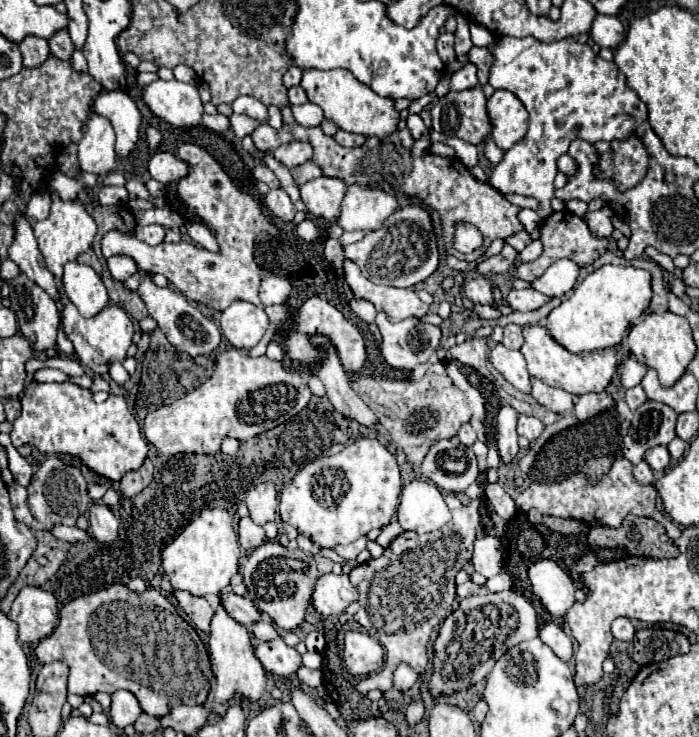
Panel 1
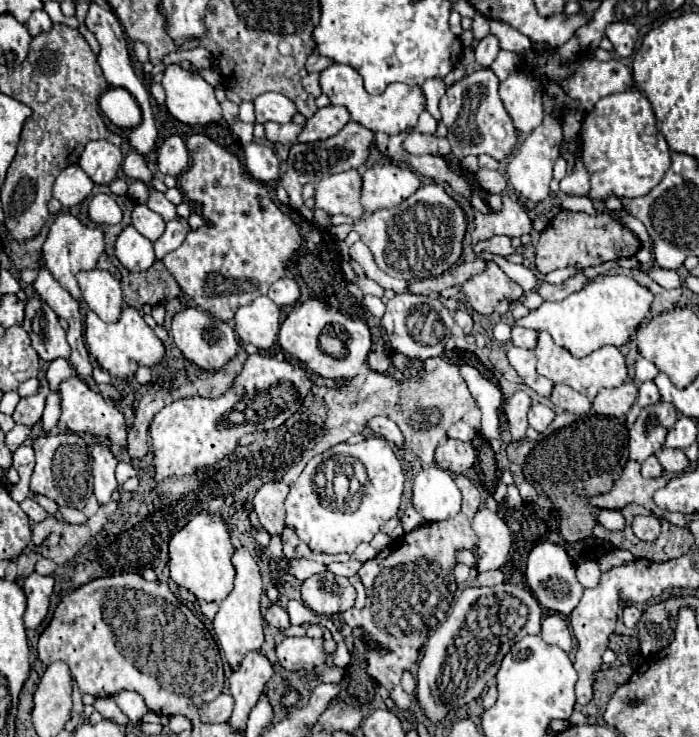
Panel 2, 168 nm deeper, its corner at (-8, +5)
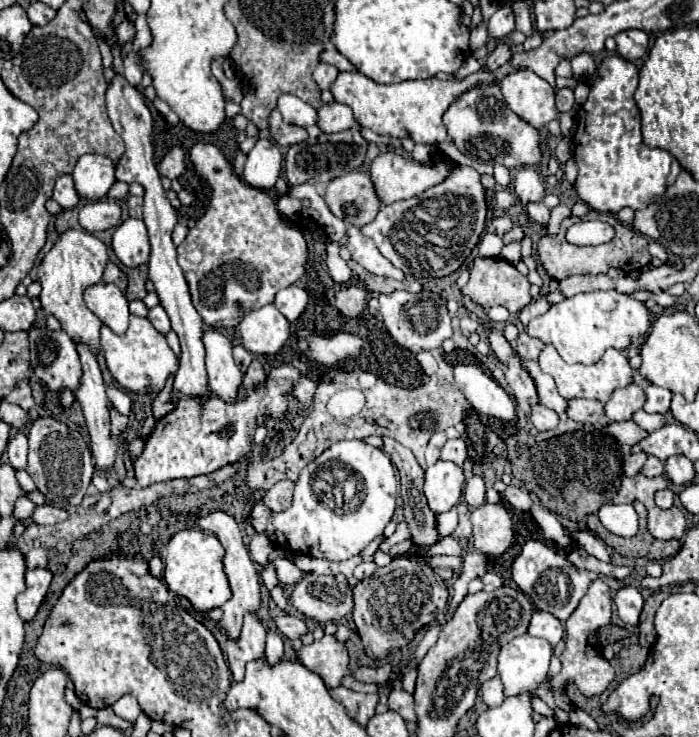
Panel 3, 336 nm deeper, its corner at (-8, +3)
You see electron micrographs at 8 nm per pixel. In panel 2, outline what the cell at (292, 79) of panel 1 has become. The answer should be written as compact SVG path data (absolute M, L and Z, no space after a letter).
M312 53L312 55L308 57L304 69L306 69L308 73L320 73L320 71L324 71L328 65L332 65L330 59L326 59L326 57L318 55L318 53Z

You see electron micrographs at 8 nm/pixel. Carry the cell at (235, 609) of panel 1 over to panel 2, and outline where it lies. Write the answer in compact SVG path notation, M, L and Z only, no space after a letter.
M272 603L272 605L266 609L266 623L268 623L270 627L276 627L276 629L288 627L290 621L288 621L286 609L282 609L278 603Z

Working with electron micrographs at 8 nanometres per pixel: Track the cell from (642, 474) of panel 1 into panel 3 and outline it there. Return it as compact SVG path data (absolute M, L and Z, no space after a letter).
M648 457L644 467L642 467L642 473L646 477L656 477L656 475L664 475L664 463L658 459L658 457Z

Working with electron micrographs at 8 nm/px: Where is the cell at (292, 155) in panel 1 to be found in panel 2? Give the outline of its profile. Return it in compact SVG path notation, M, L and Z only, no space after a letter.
M328 105L318 109L312 119L306 121L304 131L298 135L296 143L316 143L336 135L350 121L350 113L344 107Z

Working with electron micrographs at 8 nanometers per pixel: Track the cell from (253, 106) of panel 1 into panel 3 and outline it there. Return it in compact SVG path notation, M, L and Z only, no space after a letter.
M282 95L278 99L278 109L280 109L284 121L292 123L292 125L310 127L310 125L316 125L316 121L318 121L316 109L312 109L308 103L304 103L292 95Z

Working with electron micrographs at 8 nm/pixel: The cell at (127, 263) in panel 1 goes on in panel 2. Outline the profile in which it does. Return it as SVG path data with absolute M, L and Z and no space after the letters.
M132 225L116 239L116 257L128 271L146 271L156 261L152 243L140 235Z

